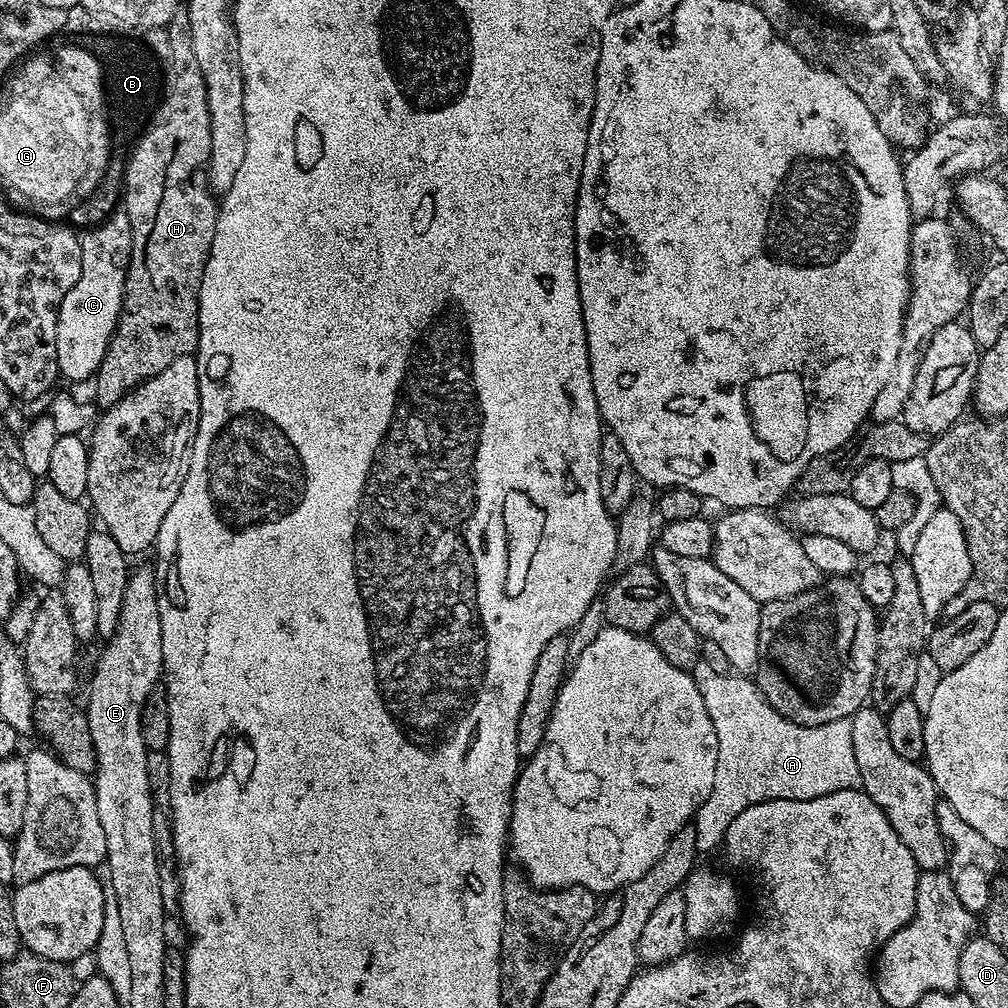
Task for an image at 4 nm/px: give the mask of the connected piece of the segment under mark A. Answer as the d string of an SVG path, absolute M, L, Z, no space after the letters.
M702 659L690 671L706 702L706 710L710 714L710 722L714 722L714 734L718 738L718 770L714 770L714 790L710 790L710 798L702 802L694 817L697 853L704 854L711 848L719 849L724 843L724 835L730 822L734 822L734 818L738 818L742 810L758 802L809 800L822 794L861 787L862 770L854 754L852 726L848 720L835 720L813 728L795 724L778 714L778 710L774 710L770 702L766 702L766 698L756 687L755 679L744 674L717 674Z

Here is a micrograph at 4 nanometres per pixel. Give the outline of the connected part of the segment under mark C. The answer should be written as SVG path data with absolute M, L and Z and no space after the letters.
M117 210L80 236L82 274L62 298L56 323L56 353L60 375L65 381L90 380L102 366L106 350L116 333L120 310L124 307L124 279L132 257L130 218Z

